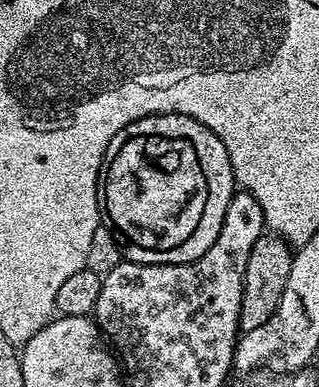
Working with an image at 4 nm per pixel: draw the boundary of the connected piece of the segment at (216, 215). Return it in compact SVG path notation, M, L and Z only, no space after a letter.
M161 112L146 116L125 126L105 150L99 174L99 215L102 227L113 234L119 243L124 261L132 264L188 264L221 234L225 222L225 210L237 191L235 175L229 162L229 154L213 134L201 122L176 112Z

